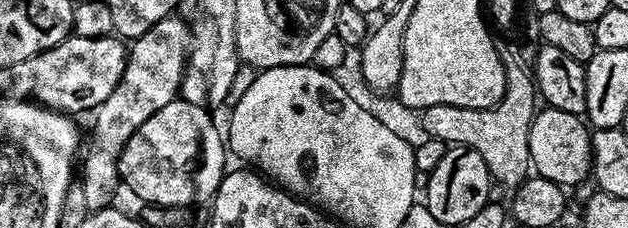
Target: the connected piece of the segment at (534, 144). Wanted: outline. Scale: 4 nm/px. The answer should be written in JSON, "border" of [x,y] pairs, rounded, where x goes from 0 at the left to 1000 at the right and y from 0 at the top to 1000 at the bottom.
{"border":[[[865,474],[852,504],[842,561],[842,667],[850,759],[898,825],[936,794],[941,763],[943,575],[924,504]]]}

